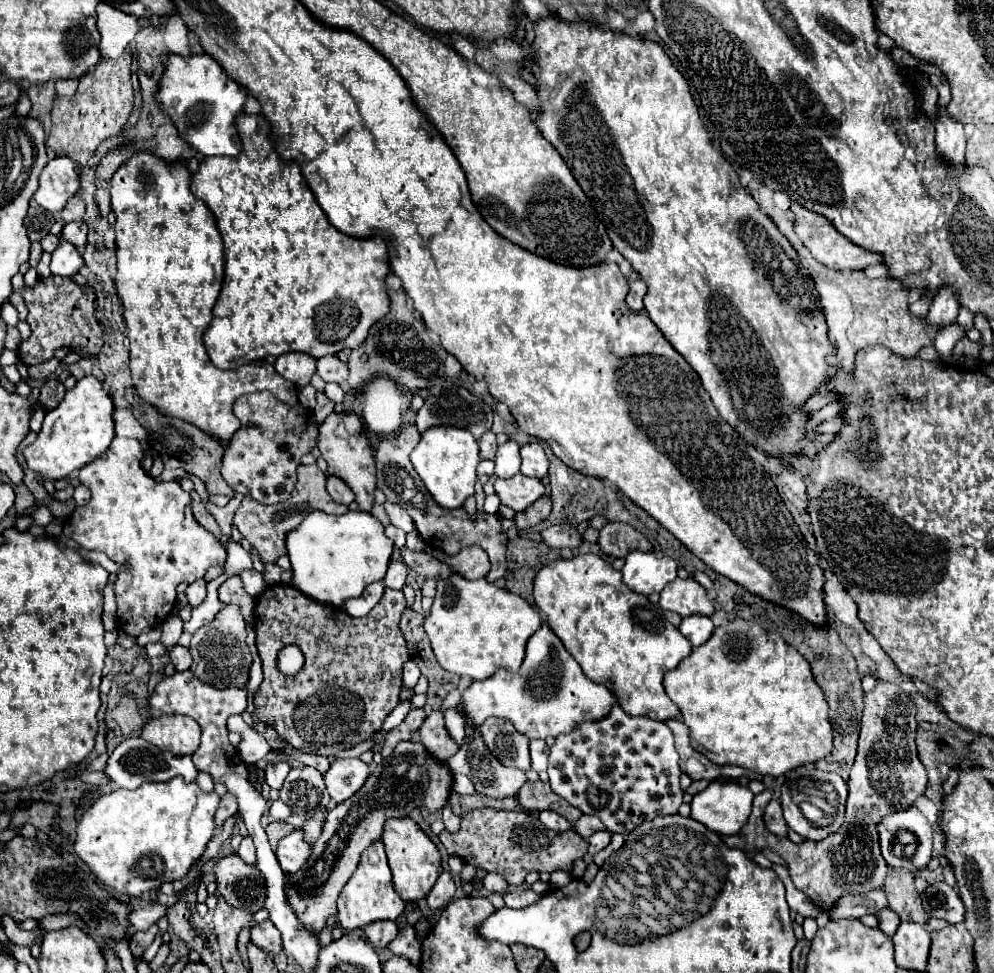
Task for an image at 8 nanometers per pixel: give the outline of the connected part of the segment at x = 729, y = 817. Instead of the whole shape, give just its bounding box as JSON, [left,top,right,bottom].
[692,782,754,836]

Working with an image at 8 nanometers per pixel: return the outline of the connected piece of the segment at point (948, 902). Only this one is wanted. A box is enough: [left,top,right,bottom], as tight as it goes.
[922,882,964,924]

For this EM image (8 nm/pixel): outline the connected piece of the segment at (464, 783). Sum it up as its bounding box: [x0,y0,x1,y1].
[453,775,476,795]

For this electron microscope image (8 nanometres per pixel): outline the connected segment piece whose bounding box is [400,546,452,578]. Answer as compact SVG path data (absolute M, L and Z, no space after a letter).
M400 548L400 556L402 562L412 568L416 574L424 576L424 578L446 578L450 576L450 566L446 566L444 562L436 560L434 556L430 556L424 550L410 550L410 548Z

